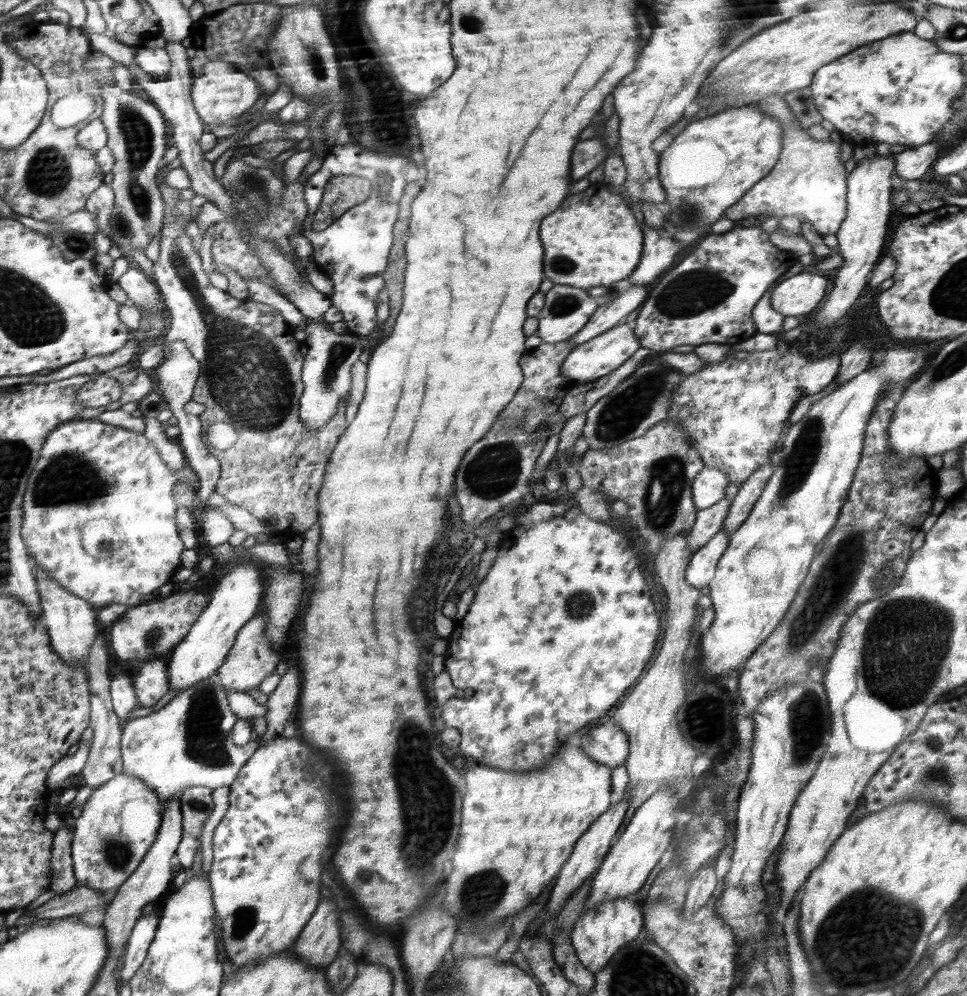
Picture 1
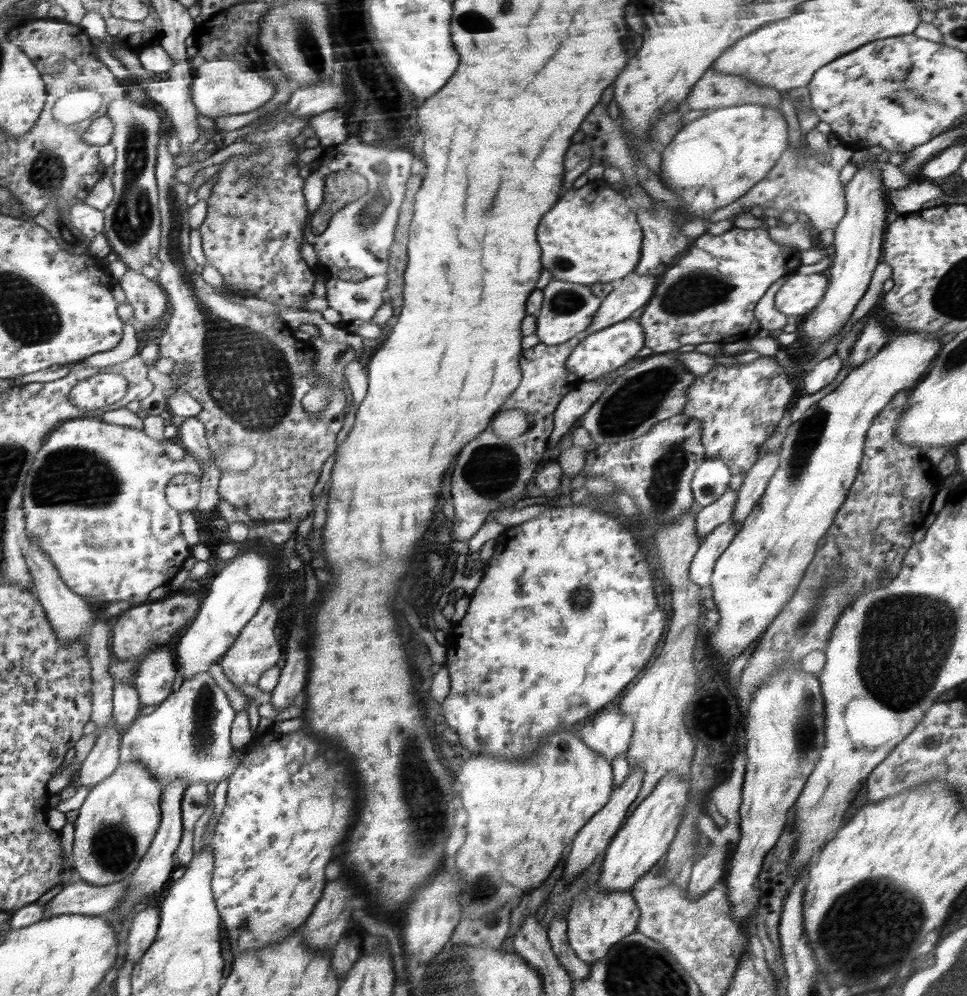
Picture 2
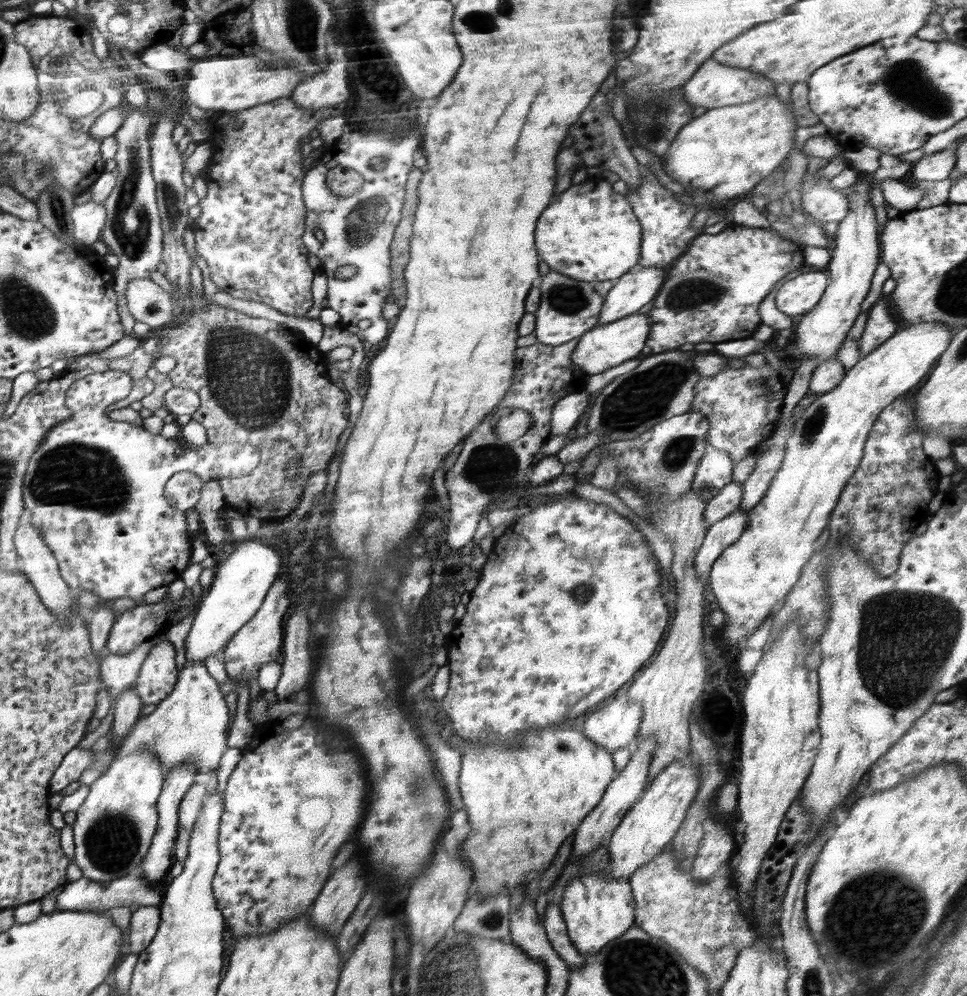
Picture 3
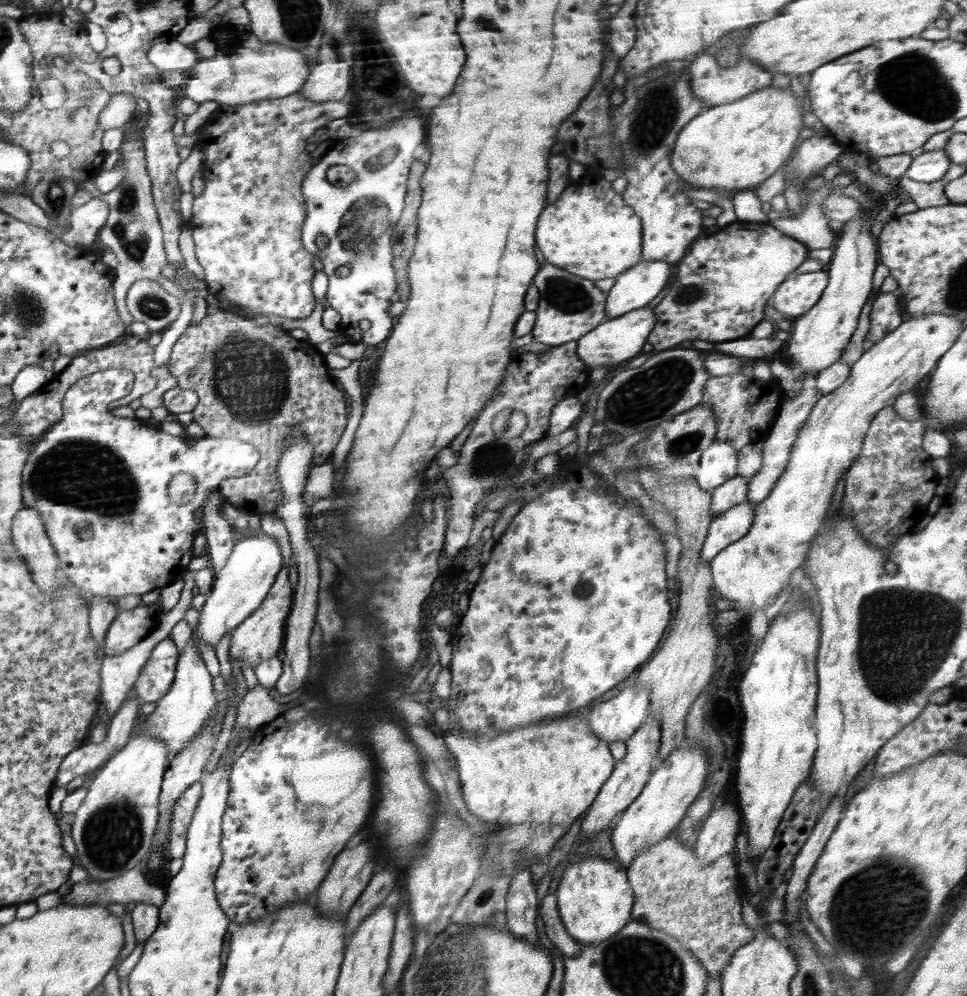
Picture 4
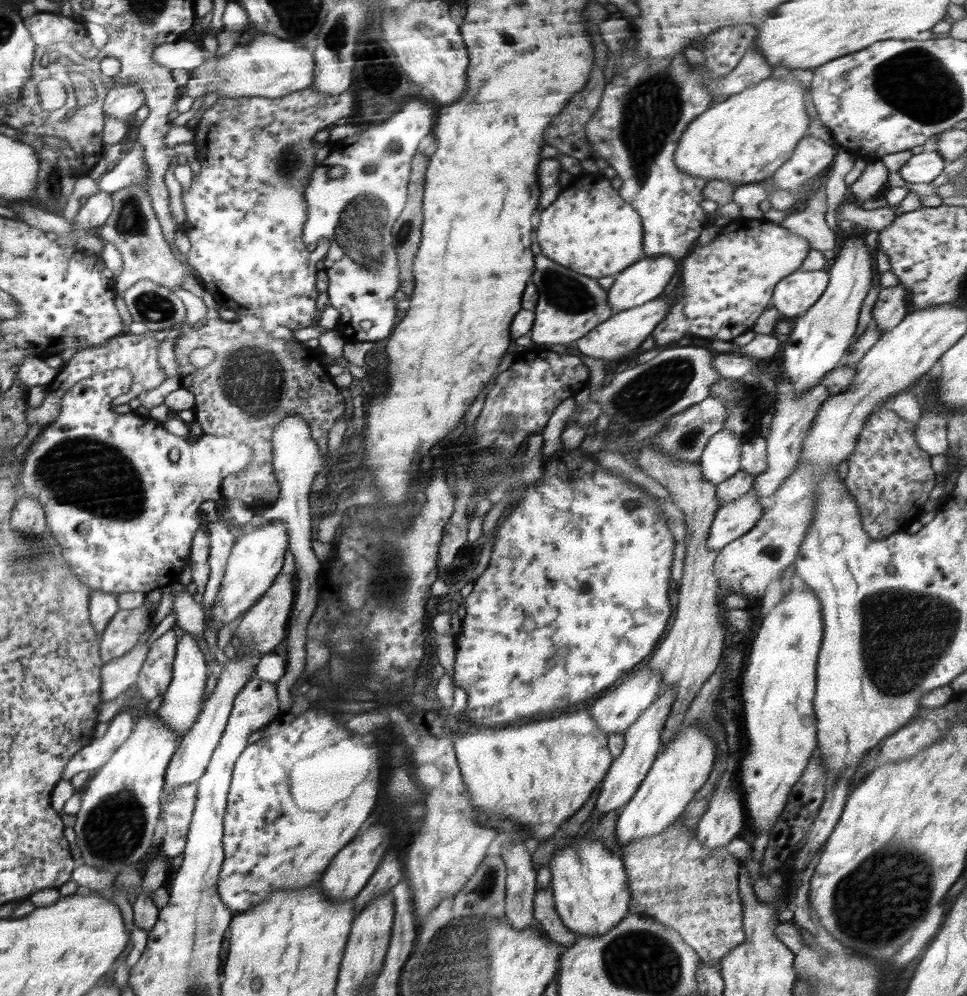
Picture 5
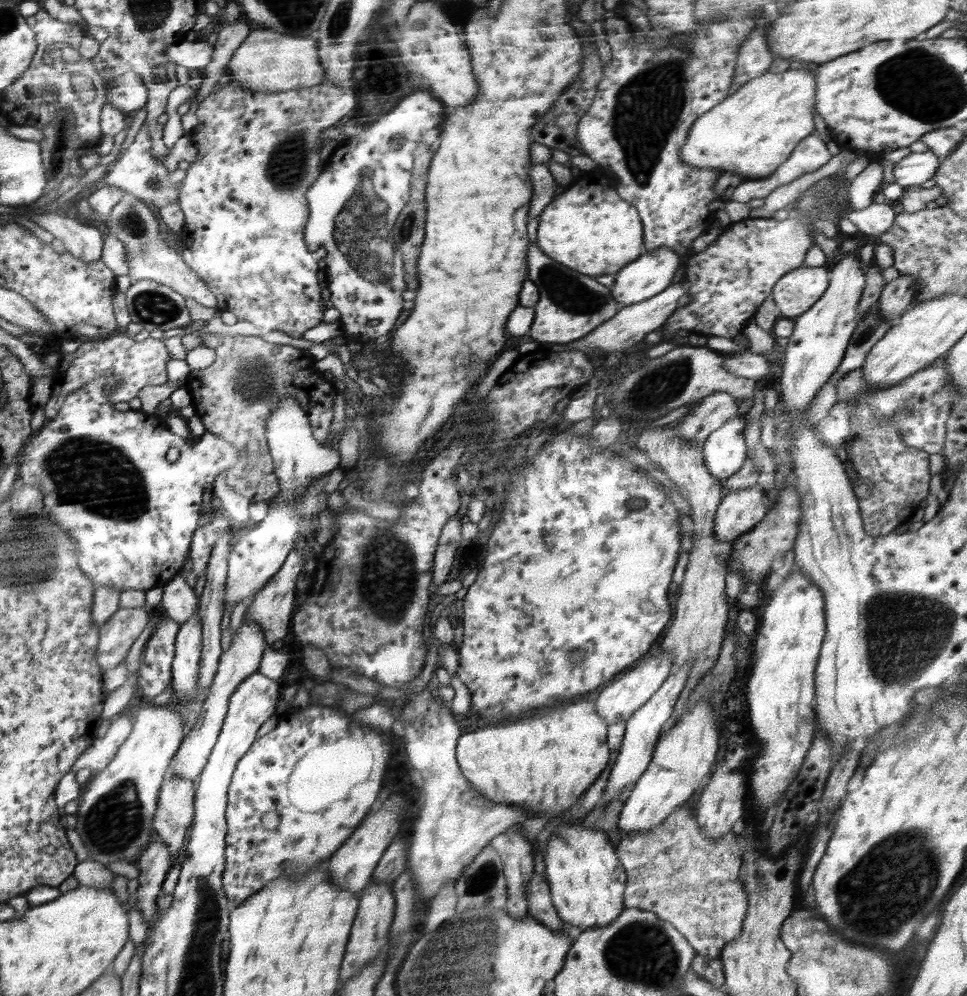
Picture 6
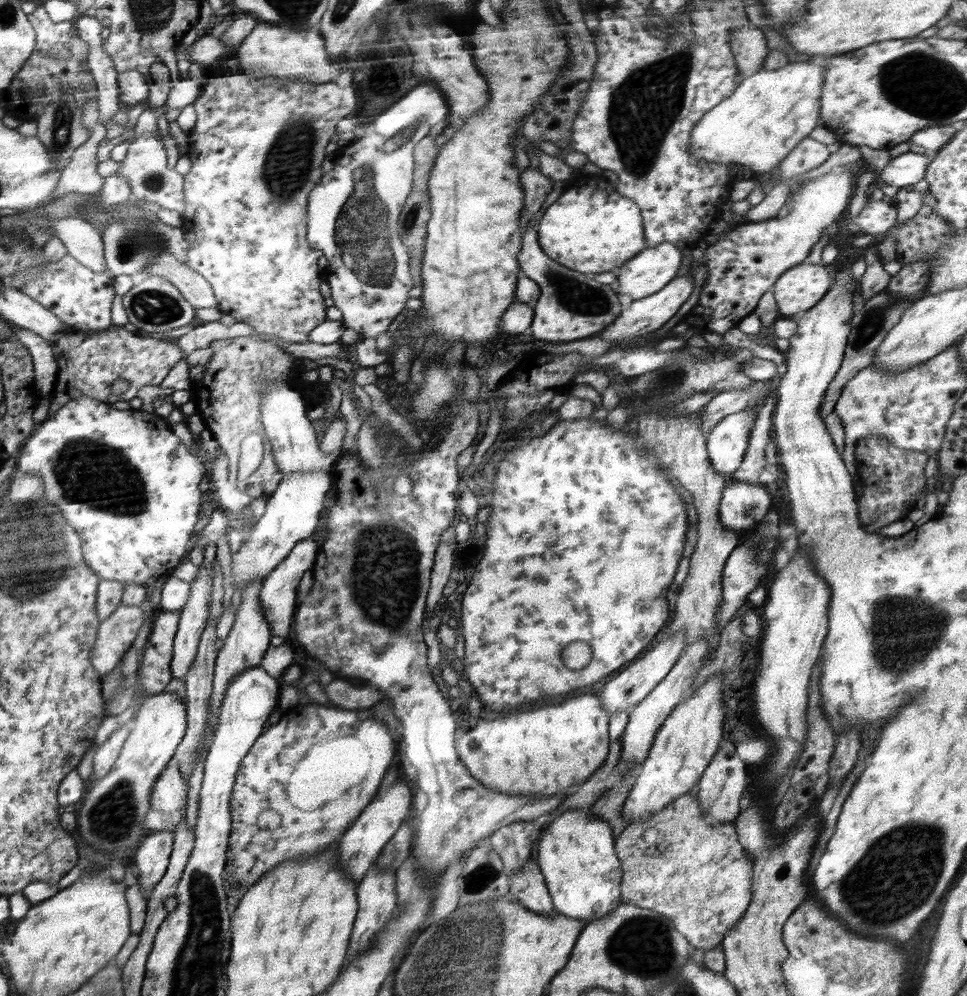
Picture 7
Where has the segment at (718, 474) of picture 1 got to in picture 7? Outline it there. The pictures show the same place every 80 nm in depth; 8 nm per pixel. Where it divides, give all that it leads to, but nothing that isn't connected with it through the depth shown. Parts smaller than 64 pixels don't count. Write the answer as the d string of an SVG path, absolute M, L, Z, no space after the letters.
M752 408L729 414L707 436L708 458L713 469L732 474L743 461L750 430L758 418Z

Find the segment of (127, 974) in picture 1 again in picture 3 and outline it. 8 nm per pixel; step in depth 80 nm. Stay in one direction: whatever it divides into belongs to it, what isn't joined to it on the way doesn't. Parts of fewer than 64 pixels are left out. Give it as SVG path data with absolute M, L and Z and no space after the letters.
M140 907L131 916L130 952L140 954L154 938L159 927L158 907Z

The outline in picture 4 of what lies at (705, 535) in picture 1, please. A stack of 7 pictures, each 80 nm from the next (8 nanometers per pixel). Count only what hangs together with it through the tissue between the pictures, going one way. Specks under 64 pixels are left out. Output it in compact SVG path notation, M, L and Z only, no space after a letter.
M736 475L727 480L713 491L711 502L711 515L716 517L728 509L744 502L748 494L750 478Z

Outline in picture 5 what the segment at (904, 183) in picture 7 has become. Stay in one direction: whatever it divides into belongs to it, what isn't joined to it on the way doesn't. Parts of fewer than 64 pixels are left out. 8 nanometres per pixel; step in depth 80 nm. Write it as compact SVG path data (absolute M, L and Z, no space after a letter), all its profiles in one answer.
M923 151L912 155L898 172L909 183L931 183L942 174L946 164L945 158L938 151Z

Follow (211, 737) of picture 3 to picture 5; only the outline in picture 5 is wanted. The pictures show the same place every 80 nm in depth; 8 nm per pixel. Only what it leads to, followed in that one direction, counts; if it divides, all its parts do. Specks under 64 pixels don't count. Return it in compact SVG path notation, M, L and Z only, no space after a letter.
M185 632L177 643L171 683L163 694L160 707L155 711L159 714L161 722L178 735L179 741L195 726L197 718L200 717L203 710L202 698L206 690L206 678L208 678L208 671L205 656L194 637Z

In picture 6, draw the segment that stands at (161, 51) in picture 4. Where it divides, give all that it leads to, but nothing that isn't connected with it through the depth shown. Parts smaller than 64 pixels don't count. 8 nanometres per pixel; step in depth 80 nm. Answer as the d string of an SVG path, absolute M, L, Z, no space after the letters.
M207 40L182 41L165 48L164 59L187 69L203 69L212 58L214 47Z

